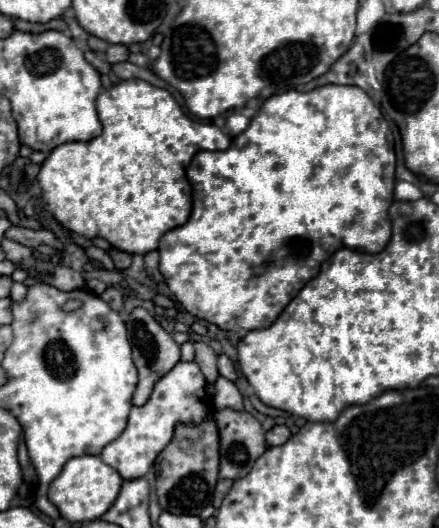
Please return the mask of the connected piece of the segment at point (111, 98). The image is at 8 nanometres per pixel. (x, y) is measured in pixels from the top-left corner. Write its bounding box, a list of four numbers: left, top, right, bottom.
[38,80,232,254]

